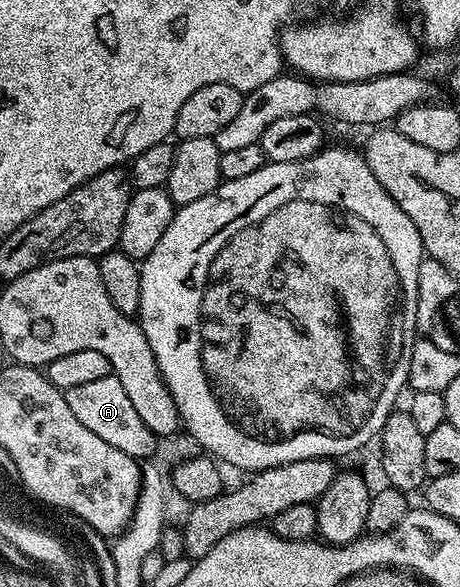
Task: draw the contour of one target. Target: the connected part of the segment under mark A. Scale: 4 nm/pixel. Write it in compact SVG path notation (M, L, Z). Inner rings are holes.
M114 375L105 379L92 379L81 387L66 390L66 394L73 415L77 415L77 419L81 419L81 423L85 423L93 435L98 435L100 439L105 439L105 443L117 447L117 451L125 451L125 455L136 459L154 455L157 444L155 433L145 427L141 415L137 415L137 410L133 408L129 395L125 395L125 387L121 387Z

